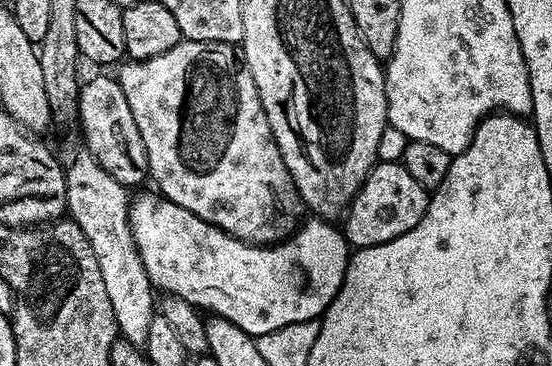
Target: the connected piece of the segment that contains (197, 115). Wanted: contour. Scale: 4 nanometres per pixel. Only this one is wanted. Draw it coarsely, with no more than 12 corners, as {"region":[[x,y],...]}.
{"region":[[237,45],[118,73],[165,200],[248,244],[306,212]]}

